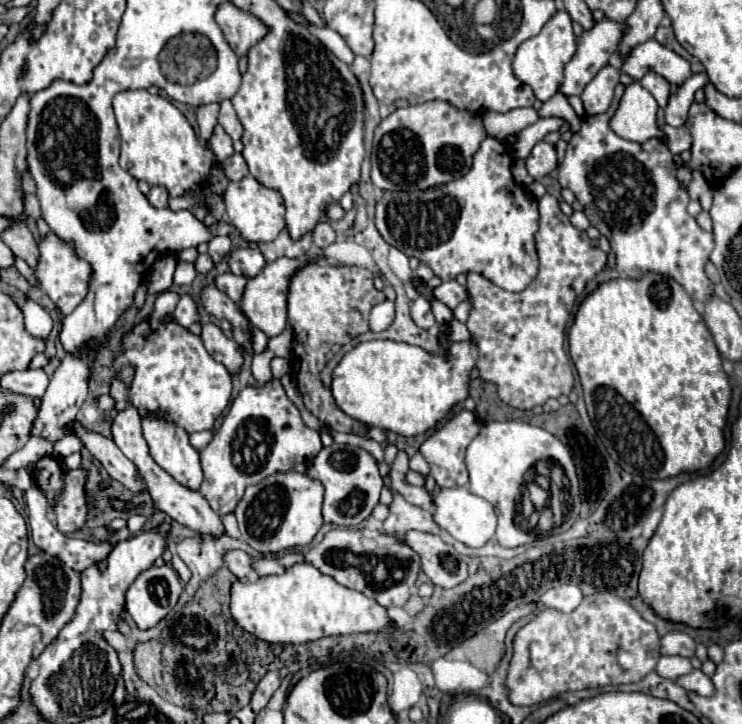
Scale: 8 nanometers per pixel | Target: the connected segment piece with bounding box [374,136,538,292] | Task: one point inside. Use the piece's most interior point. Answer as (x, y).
(484, 222)

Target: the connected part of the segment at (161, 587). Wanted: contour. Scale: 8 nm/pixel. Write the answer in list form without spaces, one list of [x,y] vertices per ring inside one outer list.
[[[170,566],[144,570],[126,592],[126,612],[138,628],[156,626],[178,602],[182,592],[180,576]]]

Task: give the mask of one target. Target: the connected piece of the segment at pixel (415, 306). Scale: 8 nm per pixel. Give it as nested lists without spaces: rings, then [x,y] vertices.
[[[418,296],[414,302],[412,302],[412,320],[416,326],[420,326],[422,330],[430,330],[434,328],[434,314],[432,314],[432,308],[430,308],[430,302],[424,300],[422,296]]]

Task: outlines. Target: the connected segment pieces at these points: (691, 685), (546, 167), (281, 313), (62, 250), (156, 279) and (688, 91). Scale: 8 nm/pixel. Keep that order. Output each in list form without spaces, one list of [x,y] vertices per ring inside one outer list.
[[[692,670],[690,674],[684,674],[680,678],[676,678],[676,684],[682,686],[684,690],[692,690],[698,692],[700,696],[712,696],[714,694],[714,684],[712,680],[702,672],[702,670]]]
[[[538,142],[530,156],[526,158],[526,170],[528,174],[538,180],[538,178],[544,178],[546,174],[550,174],[552,170],[556,168],[556,150],[552,144],[546,144],[546,142]]]
[[[278,258],[274,262],[268,262],[264,266],[264,270],[256,278],[250,278],[246,288],[244,288],[244,294],[240,300],[240,310],[250,320],[250,324],[260,328],[268,338],[278,336],[288,326],[288,320],[286,320],[288,282],[290,282],[292,274],[302,266],[304,266],[304,262],[300,262],[296,258],[294,260],[292,258]]]
[[[48,232],[46,236],[42,236],[36,244],[40,250],[40,258],[34,268],[34,274],[40,282],[40,288],[50,296],[50,300],[60,308],[62,314],[70,314],[72,308],[76,308],[84,300],[88,292],[88,276],[92,270],[88,262],[78,258],[72,242],[64,242],[62,238],[56,238],[54,232]]]
[[[162,256],[154,262],[150,280],[148,280],[148,294],[162,294],[170,290],[172,286],[172,272],[176,268],[176,258],[174,256]]]
[[[700,72],[700,74],[692,74],[684,84],[680,84],[676,94],[672,94],[668,100],[668,106],[664,110],[664,122],[670,126],[682,126],[686,122],[688,108],[694,102],[696,90],[700,90],[706,82],[708,82],[706,72]]]

